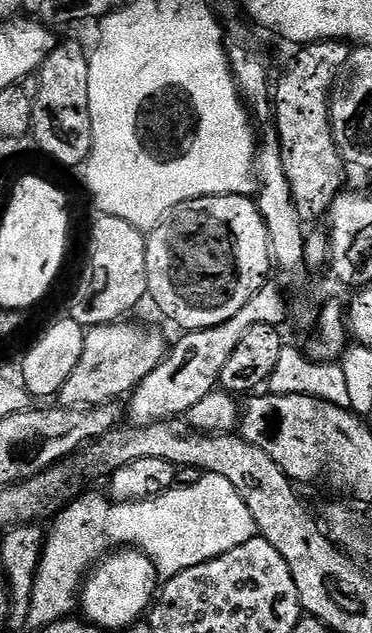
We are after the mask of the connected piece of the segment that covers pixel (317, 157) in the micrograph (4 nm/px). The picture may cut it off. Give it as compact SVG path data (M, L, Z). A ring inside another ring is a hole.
M318 40L312 44L304 44L298 49L295 61L288 66L280 78L279 84L273 88L273 124L274 131L279 134L279 145L283 155L285 174L289 178L291 197L295 200L295 208L300 217L319 216L330 213L331 203L344 191L343 155L337 150L337 142L333 138L331 125L331 92L335 82L343 71L345 62L349 62L353 51L350 43L341 40Z

